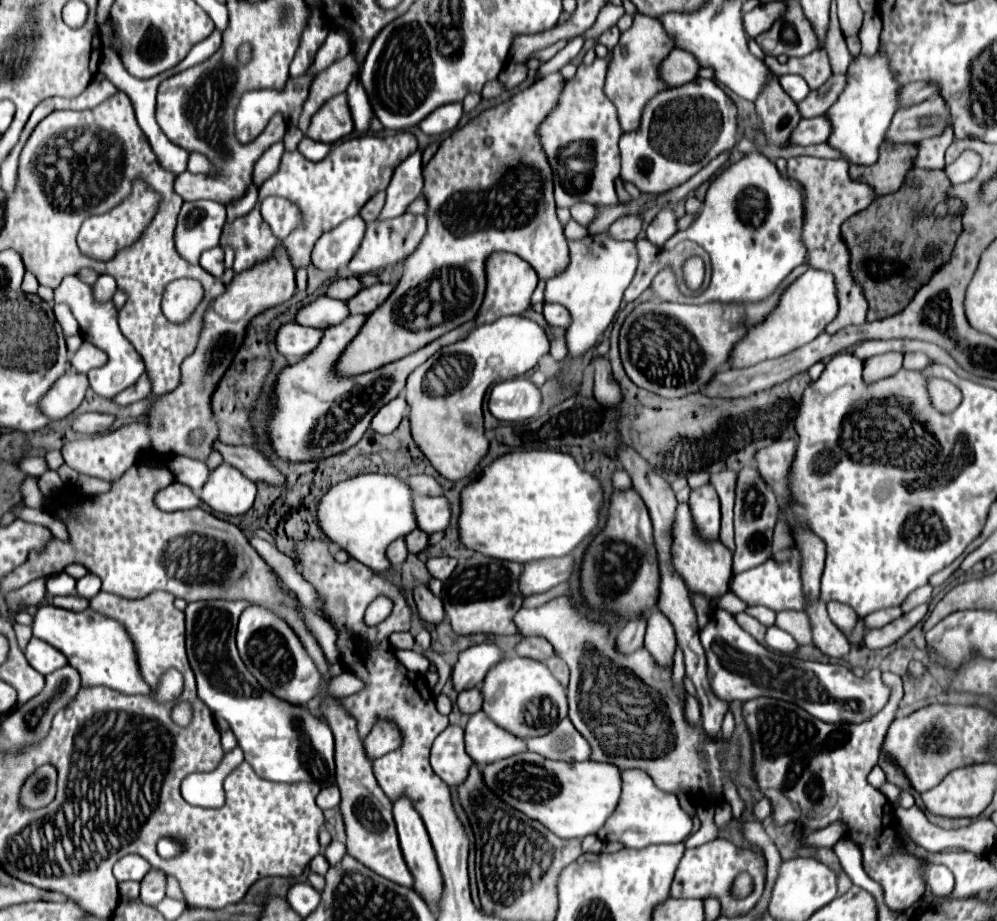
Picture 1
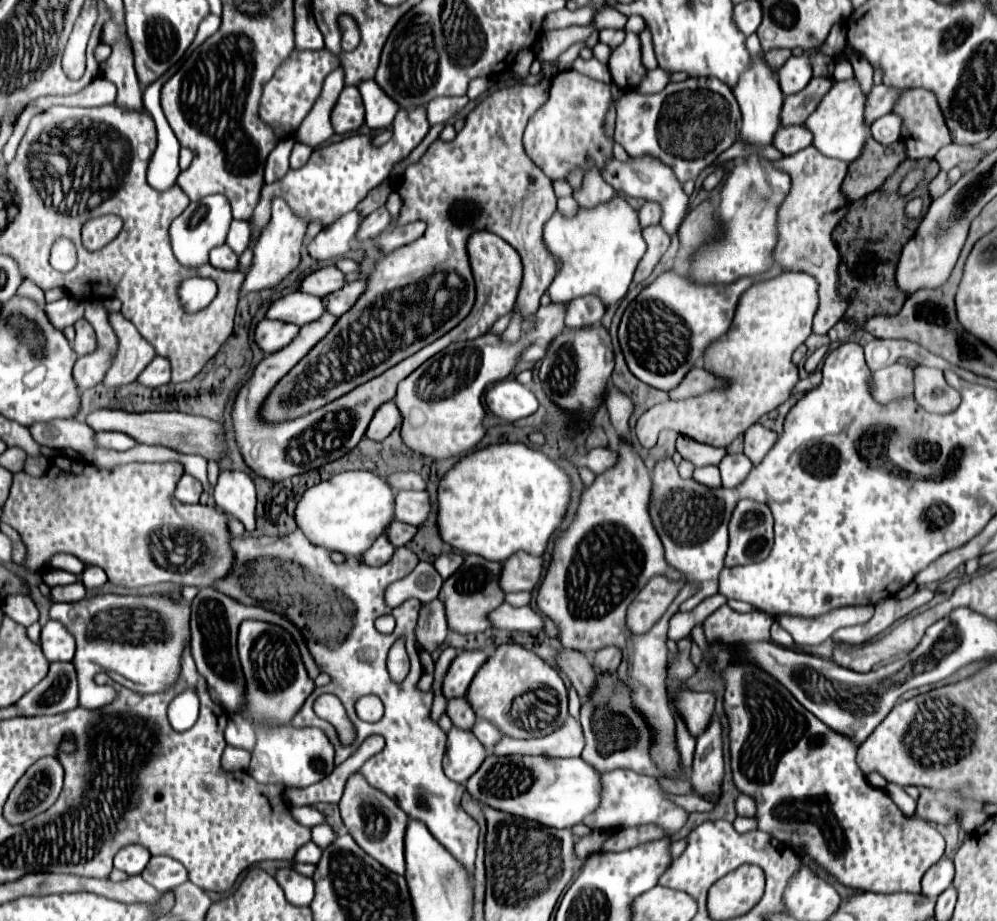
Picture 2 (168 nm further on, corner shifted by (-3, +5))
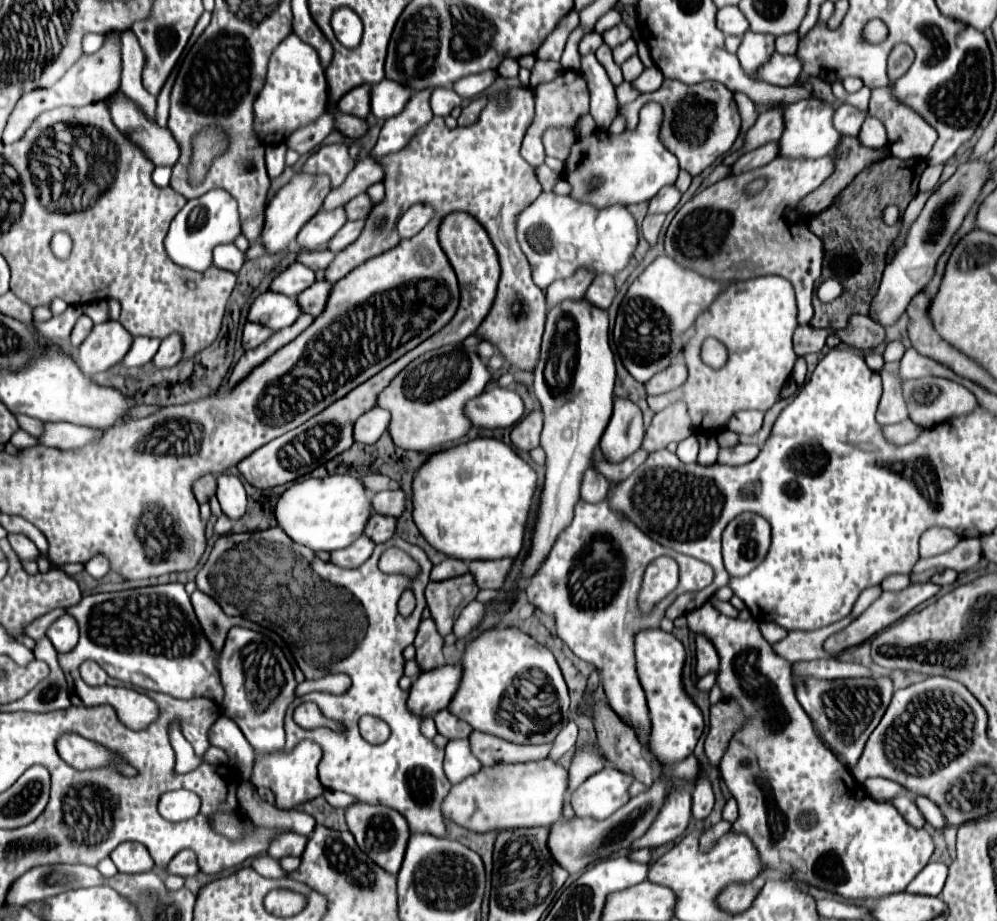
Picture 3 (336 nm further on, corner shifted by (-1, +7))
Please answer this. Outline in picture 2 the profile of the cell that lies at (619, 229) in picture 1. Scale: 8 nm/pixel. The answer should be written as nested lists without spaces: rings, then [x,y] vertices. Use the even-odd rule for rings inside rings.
[[[647,201],[641,209],[639,209],[639,223],[641,227],[649,227],[649,225],[657,225],[661,219],[661,207],[653,201]]]

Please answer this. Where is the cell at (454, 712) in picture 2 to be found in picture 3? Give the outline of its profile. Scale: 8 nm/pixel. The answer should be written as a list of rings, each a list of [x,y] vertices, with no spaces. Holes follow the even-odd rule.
[[[447,709],[439,711],[433,719],[437,725],[437,733],[447,737],[447,739],[467,739],[471,733],[471,727],[465,721],[451,715]]]

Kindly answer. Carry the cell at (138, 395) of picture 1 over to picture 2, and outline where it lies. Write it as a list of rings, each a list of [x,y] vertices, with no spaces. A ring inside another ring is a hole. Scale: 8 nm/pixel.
[[[155,357],[155,359],[141,371],[141,375],[137,377],[137,383],[155,389],[155,387],[165,385],[169,379],[171,379],[169,361],[163,359],[163,357]]]

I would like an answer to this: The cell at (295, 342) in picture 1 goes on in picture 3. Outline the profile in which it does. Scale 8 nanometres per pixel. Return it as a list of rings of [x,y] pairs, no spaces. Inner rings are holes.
[[[245,323],[243,327],[243,337],[241,337],[241,345],[243,349],[253,349],[257,345],[261,345],[263,341],[267,341],[271,337],[271,329],[263,327],[263,325],[257,325],[257,323]]]

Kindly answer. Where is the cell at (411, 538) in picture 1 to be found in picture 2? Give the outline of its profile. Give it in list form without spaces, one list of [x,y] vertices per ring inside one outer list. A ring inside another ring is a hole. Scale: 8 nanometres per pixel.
[[[393,521],[389,527],[387,527],[387,537],[389,541],[395,545],[395,547],[403,547],[407,545],[409,541],[413,541],[413,537],[417,535],[417,529],[407,525],[407,523],[401,523],[401,521]]]

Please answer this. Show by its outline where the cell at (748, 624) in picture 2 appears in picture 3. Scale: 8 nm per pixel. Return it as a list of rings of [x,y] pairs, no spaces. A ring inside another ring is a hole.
[[[705,603],[687,613],[687,621],[693,633],[707,635],[713,641],[721,657],[717,683],[725,697],[733,697],[741,703],[747,717],[745,729],[733,735],[719,771],[739,805],[739,817],[731,825],[731,831],[743,833],[753,841],[765,865],[761,881],[769,881],[769,877],[793,877],[793,881],[833,891],[845,899],[873,899],[885,897],[885,893],[905,891],[933,855],[931,835],[925,829],[913,829],[893,805],[873,801],[851,777],[849,769],[839,763],[833,751],[825,749],[807,713],[797,705],[791,683],[791,663],[781,659],[765,637],[761,637],[755,619],[731,619],[721,615],[711,603]]]

